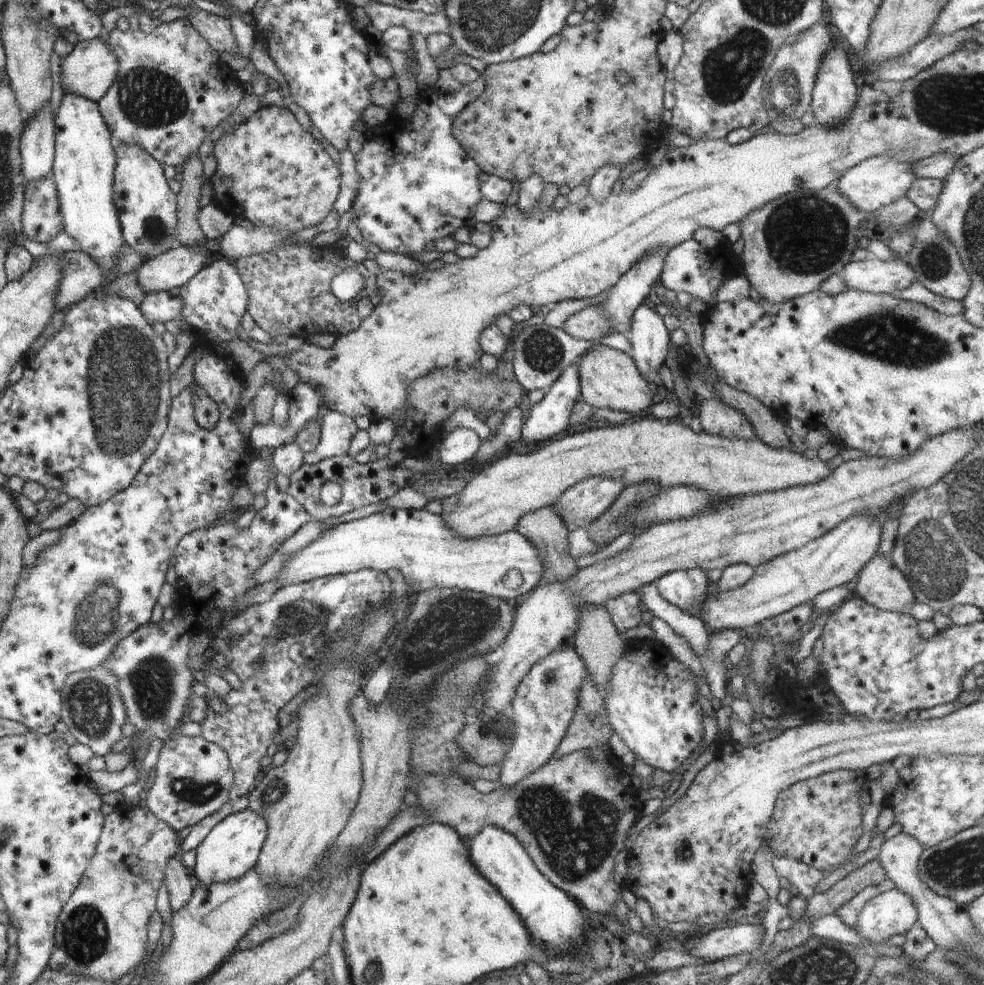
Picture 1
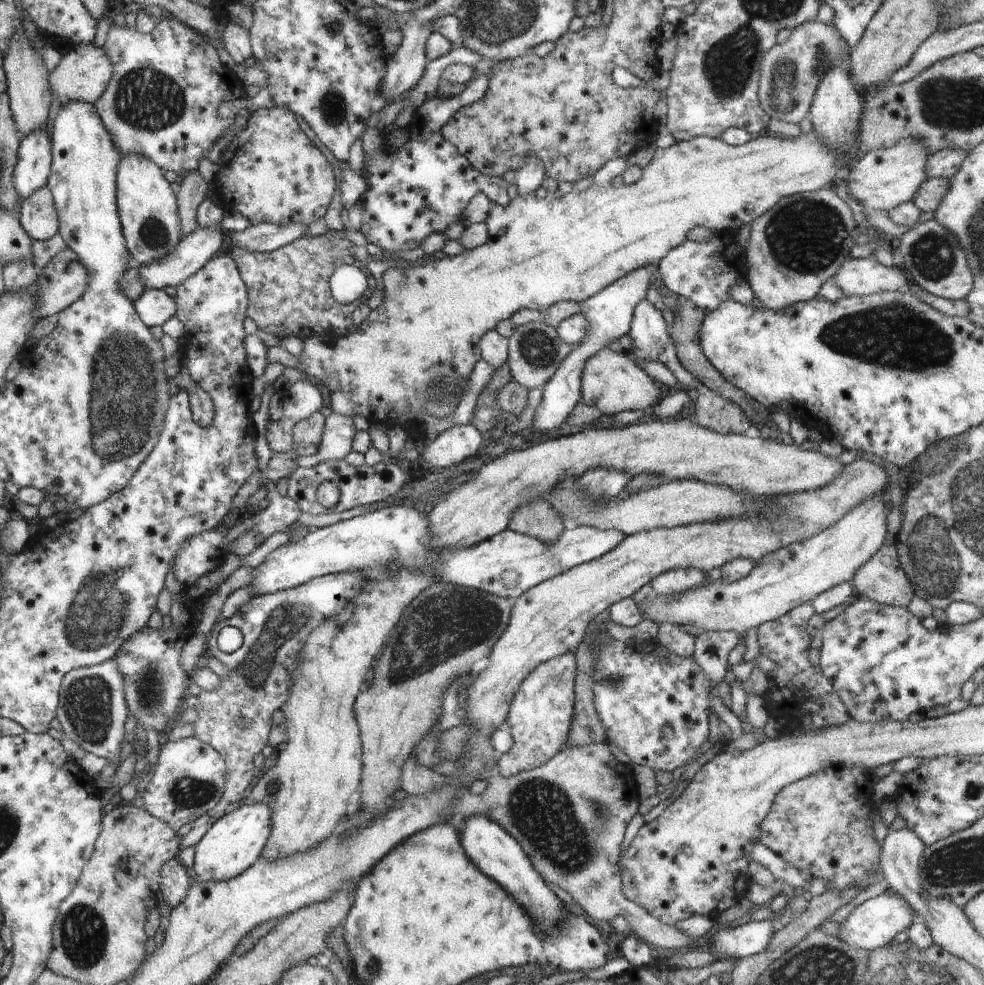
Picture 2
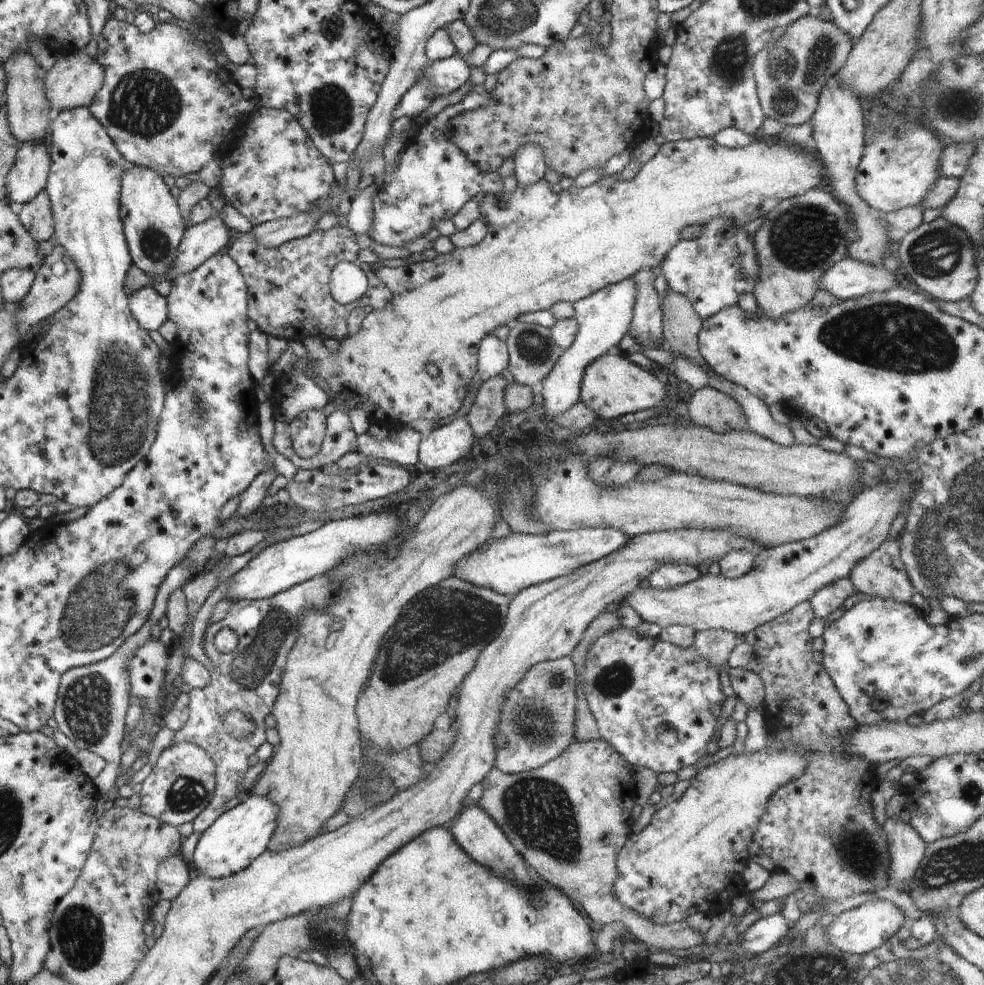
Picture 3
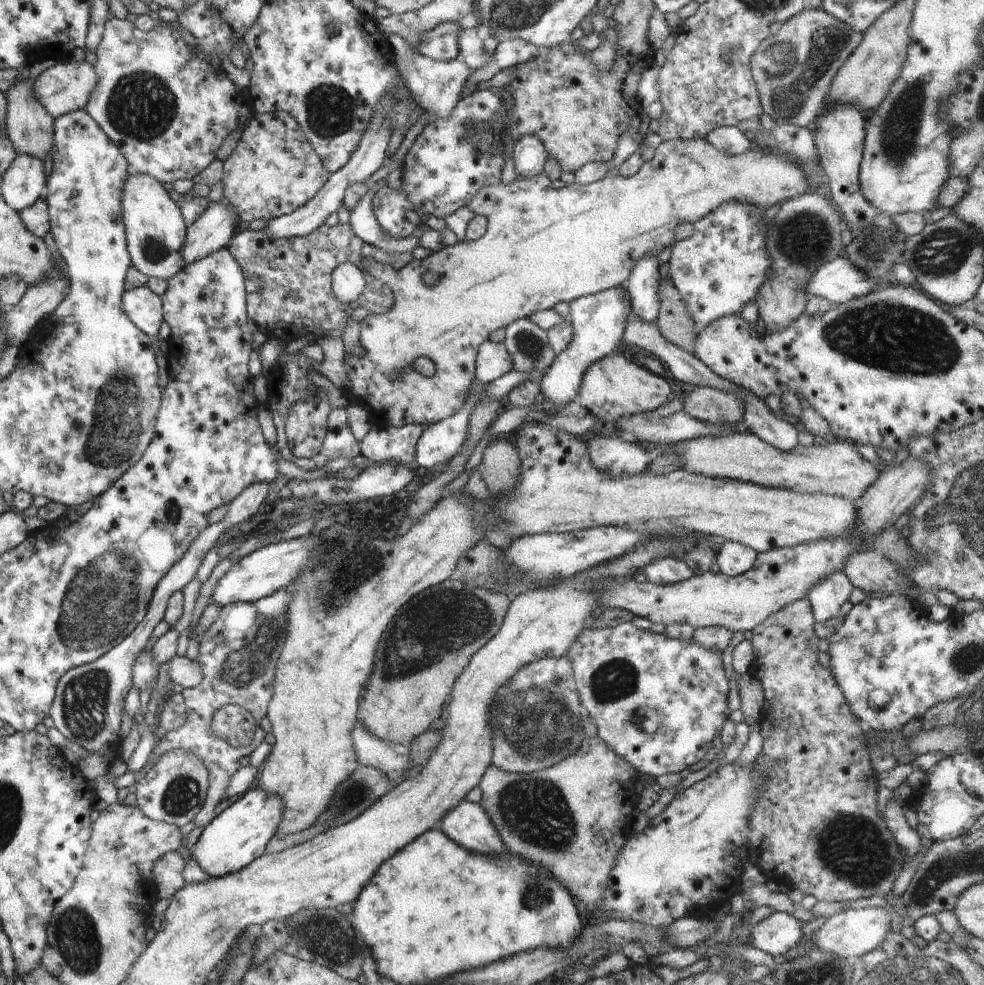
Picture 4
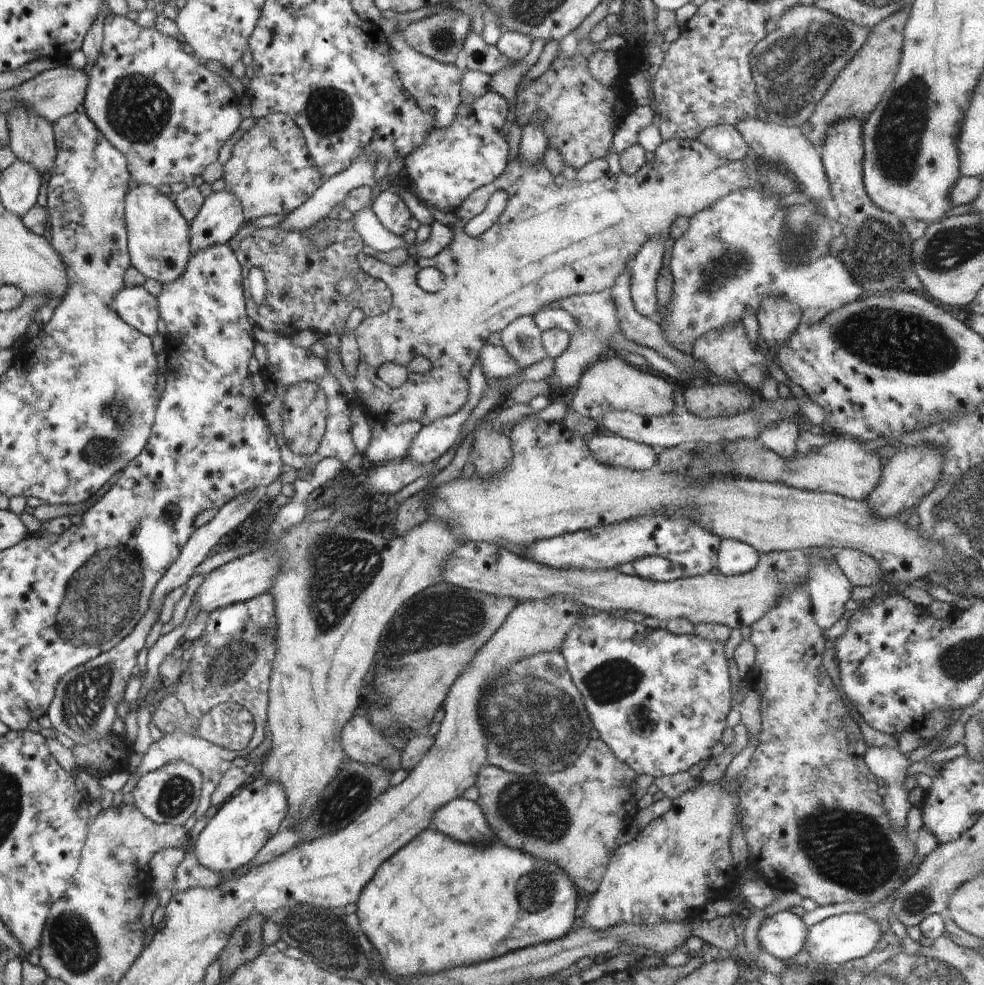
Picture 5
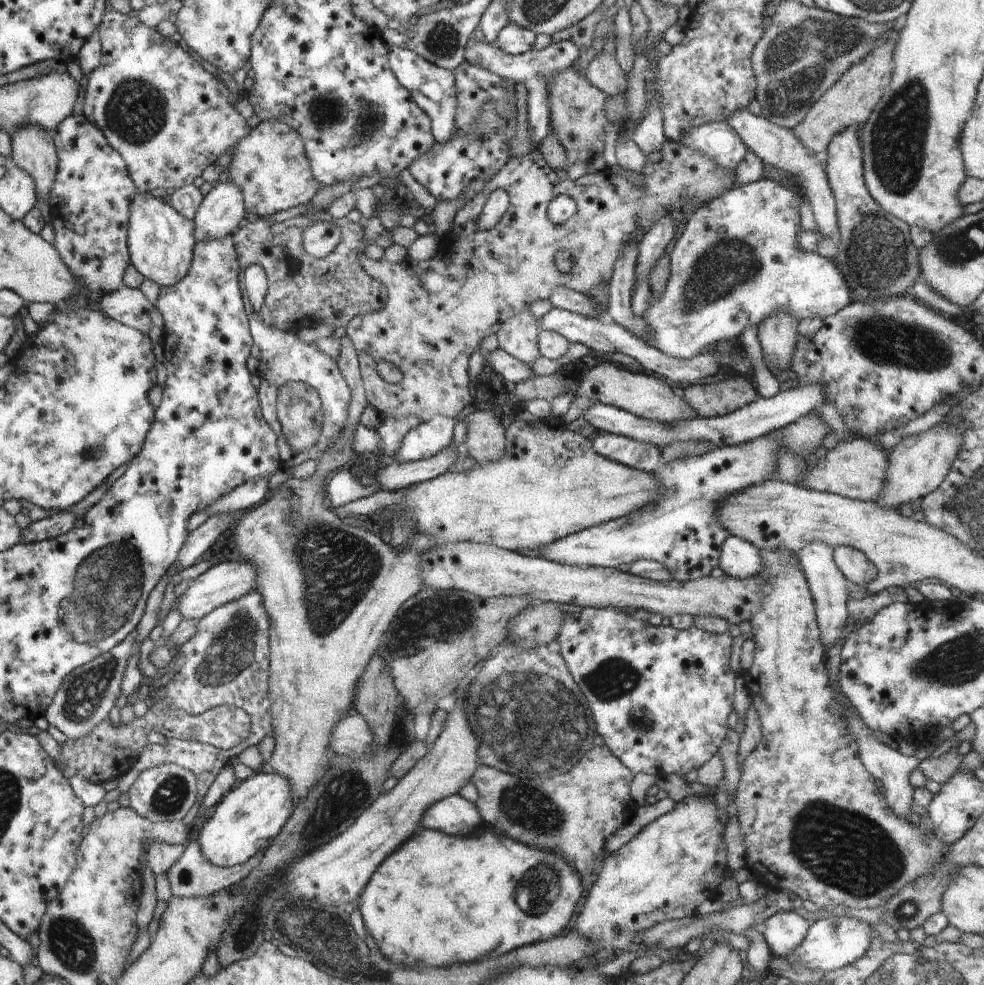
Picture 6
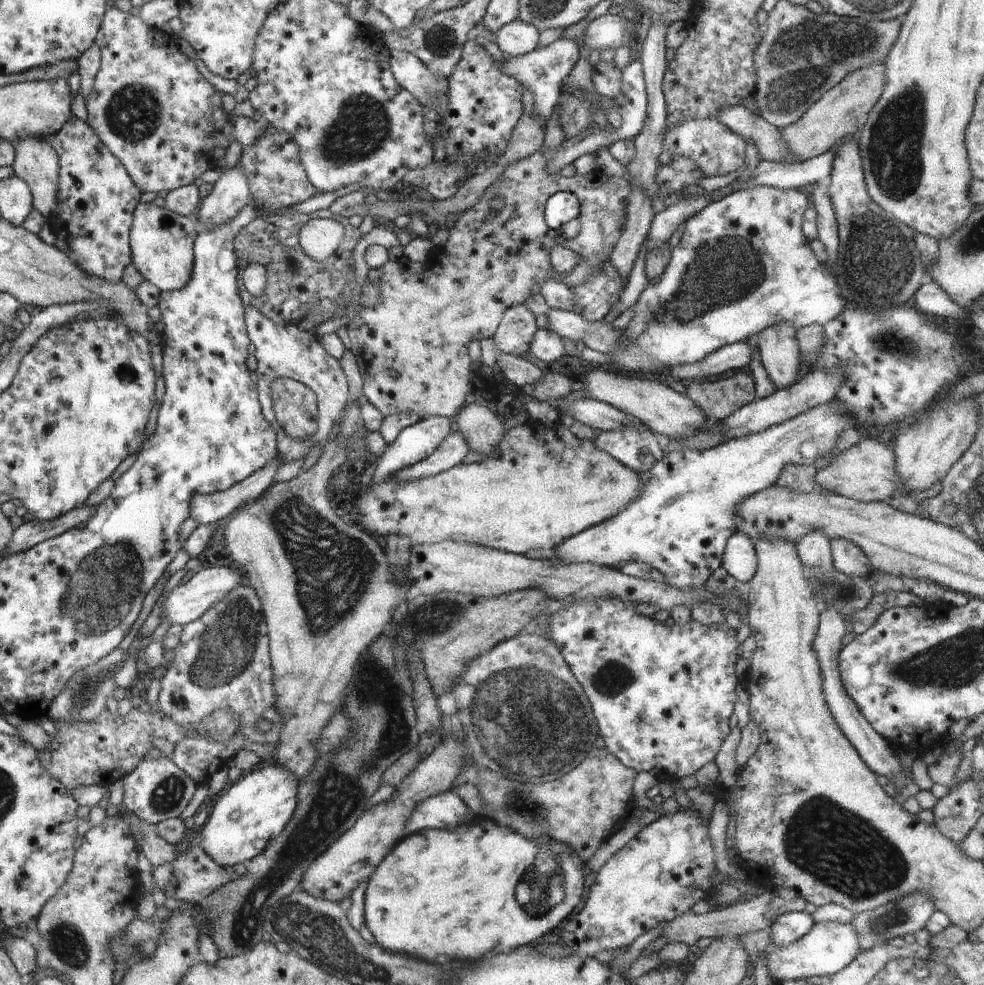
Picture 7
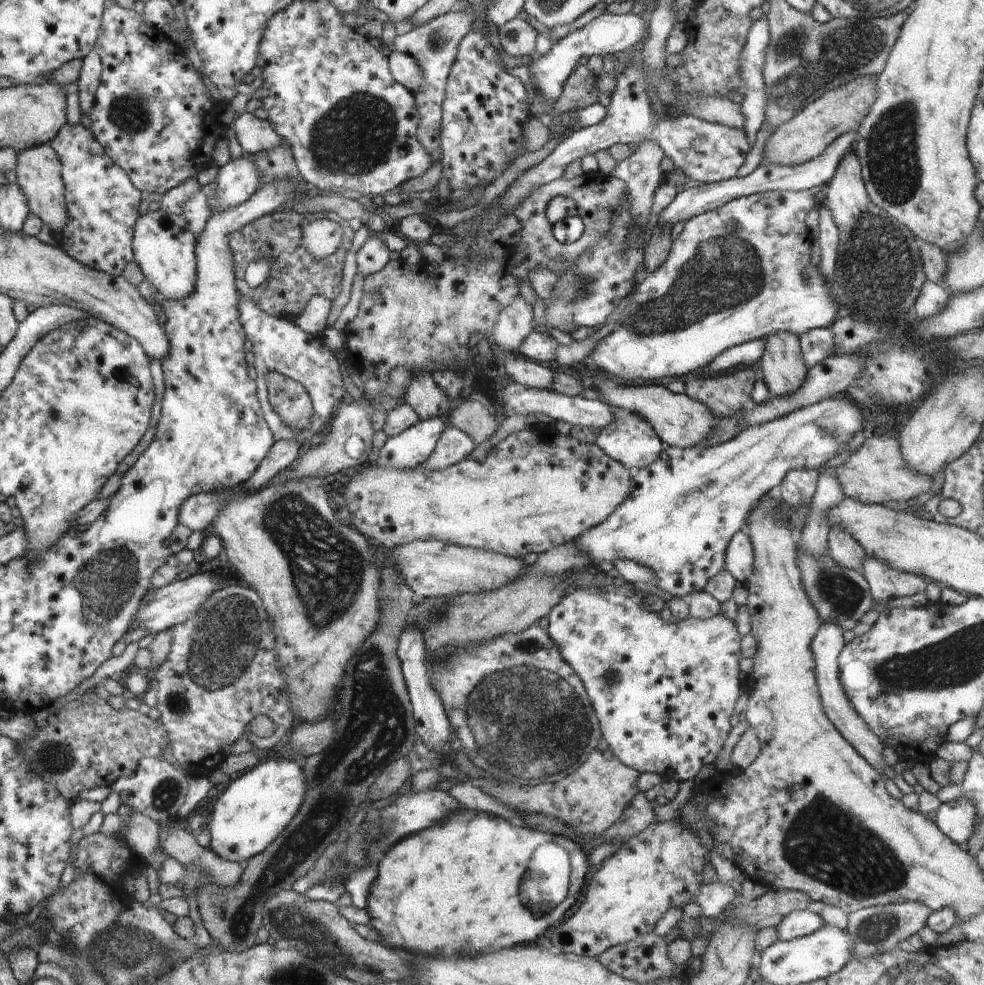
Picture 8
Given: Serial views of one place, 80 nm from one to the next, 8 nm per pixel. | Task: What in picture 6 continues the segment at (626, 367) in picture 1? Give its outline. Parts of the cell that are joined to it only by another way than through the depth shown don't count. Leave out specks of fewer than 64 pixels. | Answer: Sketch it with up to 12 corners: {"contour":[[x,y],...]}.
{"contour":[[611,361],[579,380],[564,424],[596,403],[664,424],[694,416],[654,375]]}

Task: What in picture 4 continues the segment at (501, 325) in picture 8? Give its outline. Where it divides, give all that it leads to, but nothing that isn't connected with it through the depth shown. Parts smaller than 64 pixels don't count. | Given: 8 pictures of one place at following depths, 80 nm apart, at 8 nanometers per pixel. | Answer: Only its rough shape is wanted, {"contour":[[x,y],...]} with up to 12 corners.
{"contour":[[527,317],[506,327],[514,370],[544,372],[556,356],[547,331]]}

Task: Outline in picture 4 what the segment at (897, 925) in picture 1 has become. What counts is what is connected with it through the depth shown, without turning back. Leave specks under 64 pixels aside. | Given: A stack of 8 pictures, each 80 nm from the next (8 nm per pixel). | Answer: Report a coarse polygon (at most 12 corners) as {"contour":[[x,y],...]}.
{"contour":[[882,906],[846,909],[815,930],[814,944],[848,959],[892,931]]}

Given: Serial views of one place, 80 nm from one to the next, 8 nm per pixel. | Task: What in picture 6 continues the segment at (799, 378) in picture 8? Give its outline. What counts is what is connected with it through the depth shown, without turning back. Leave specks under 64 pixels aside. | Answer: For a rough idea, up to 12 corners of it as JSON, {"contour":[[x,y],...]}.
{"contour":[[786,311],[757,324],[762,350],[789,370],[798,325]]}

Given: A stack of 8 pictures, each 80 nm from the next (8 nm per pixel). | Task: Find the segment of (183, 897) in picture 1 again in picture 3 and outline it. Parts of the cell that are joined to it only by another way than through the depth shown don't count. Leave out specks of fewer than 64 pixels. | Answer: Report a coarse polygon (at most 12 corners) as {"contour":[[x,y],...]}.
{"contour":[[182,856],[160,860],[160,898],[172,902],[190,881]]}

